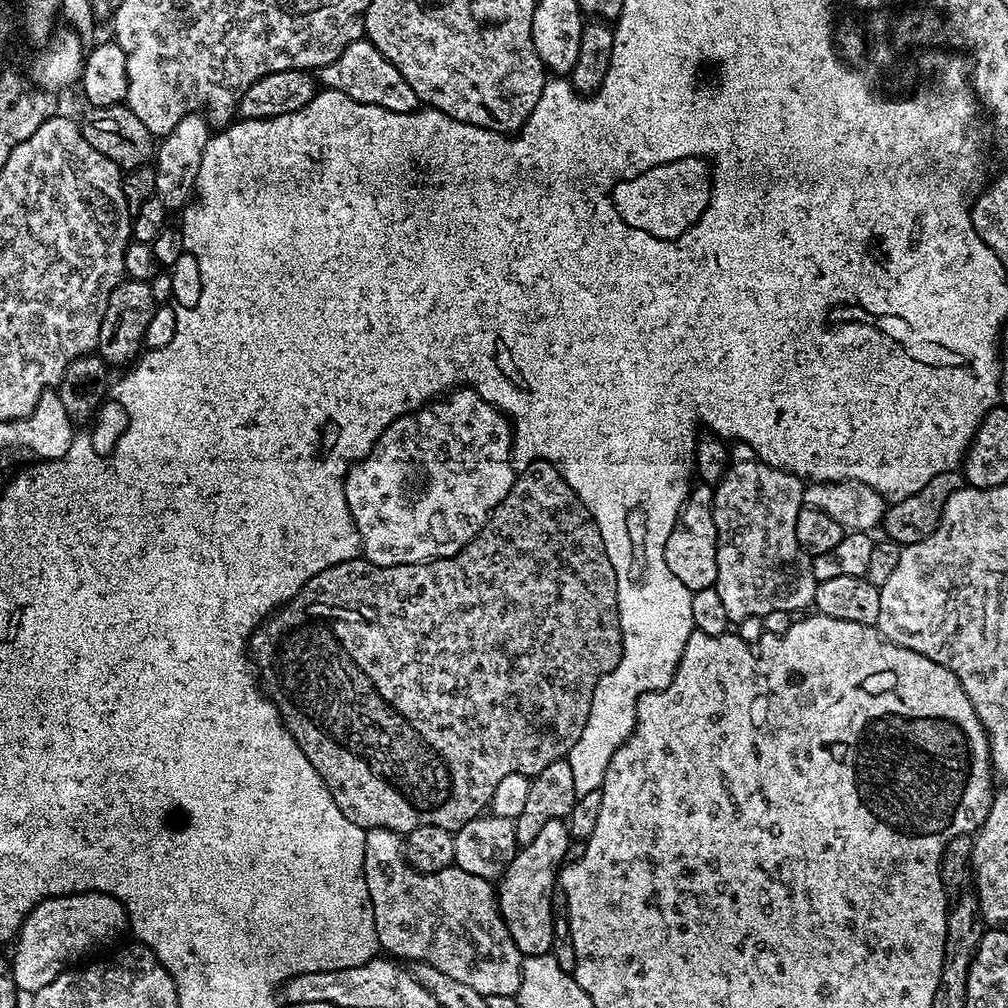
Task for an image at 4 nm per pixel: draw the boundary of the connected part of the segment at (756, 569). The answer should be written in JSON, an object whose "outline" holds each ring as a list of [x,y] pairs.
{"outline":[[[737,443],[731,449],[730,456],[729,466],[725,470],[725,474],[720,482],[715,485],[715,492],[713,494],[713,520],[714,525],[717,526],[717,580],[714,587],[718,592],[718,597],[722,598],[723,609],[726,610],[729,621],[752,620],[755,616],[772,616],[775,612],[796,612],[799,608],[806,607],[807,604],[809,607],[815,601],[818,582],[814,578],[812,556],[804,552],[802,546],[799,545],[798,537],[795,533],[795,522],[804,504],[805,485],[800,477],[795,476],[792,472],[783,472],[766,462],[762,462],[756,456],[756,451],[749,444]]]}

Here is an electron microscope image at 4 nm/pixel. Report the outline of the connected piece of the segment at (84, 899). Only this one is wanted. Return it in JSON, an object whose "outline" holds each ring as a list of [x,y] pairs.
{"outline":[[[71,892],[65,896],[48,896],[42,902],[38,902],[38,906],[34,906],[34,910],[30,910],[30,914],[24,919],[19,932],[16,934],[16,939],[14,941],[14,947],[16,947],[16,949],[14,949],[13,952],[10,952],[10,963],[12,966],[12,973],[14,974],[14,982],[16,983],[17,989],[35,993],[38,990],[42,990],[42,986],[50,986],[50,982],[54,982],[54,978],[58,978],[58,974],[67,972],[68,969],[73,967],[73,965],[75,965],[77,962],[88,958],[83,958],[83,956],[90,955],[91,952],[95,950],[95,948],[100,948],[103,946],[103,944],[114,943],[115,940],[123,934],[123,932],[126,932],[127,928],[128,915],[122,906],[122,902],[120,900],[114,899],[110,894],[106,894],[105,892]]]}

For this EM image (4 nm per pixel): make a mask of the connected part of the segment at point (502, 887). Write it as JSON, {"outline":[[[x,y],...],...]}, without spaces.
{"outline":[[[564,820],[546,822],[546,826],[542,826],[538,838],[534,838],[534,842],[523,845],[517,851],[516,857],[512,859],[503,876],[499,877],[498,903],[500,913],[510,930],[510,938],[514,938],[514,946],[518,946],[521,957],[551,953],[552,941],[556,939],[552,925],[552,892],[558,886],[558,873],[569,855],[569,853],[567,854],[568,844],[570,845],[570,837],[567,823]]]}

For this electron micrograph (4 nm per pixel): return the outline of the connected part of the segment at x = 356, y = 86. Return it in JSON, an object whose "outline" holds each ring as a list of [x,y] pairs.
{"outline":[[[366,38],[350,42],[350,46],[346,46],[338,58],[334,58],[334,62],[319,69],[318,80],[325,89],[341,92],[363,104],[382,106],[395,112],[414,112],[421,107],[418,94],[414,94],[410,82],[402,78],[398,66],[387,60]]]}

